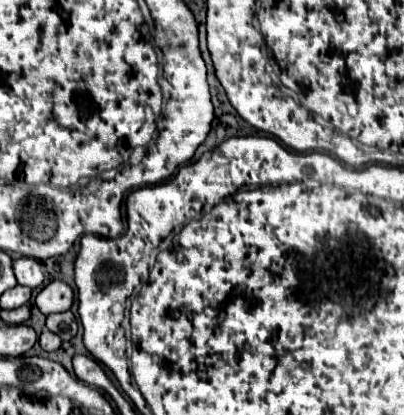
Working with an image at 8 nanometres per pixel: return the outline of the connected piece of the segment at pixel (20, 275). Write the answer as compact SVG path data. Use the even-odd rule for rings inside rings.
M19 257L13 263L13 271L15 271L17 283L19 285L27 285L31 289L39 287L43 283L43 279L45 279L41 263L37 259L31 259L31 257Z

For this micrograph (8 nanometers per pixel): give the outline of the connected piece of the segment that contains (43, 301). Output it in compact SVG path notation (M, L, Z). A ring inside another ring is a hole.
M51 281L35 299L41 313L63 313L73 305L73 289L65 281Z

